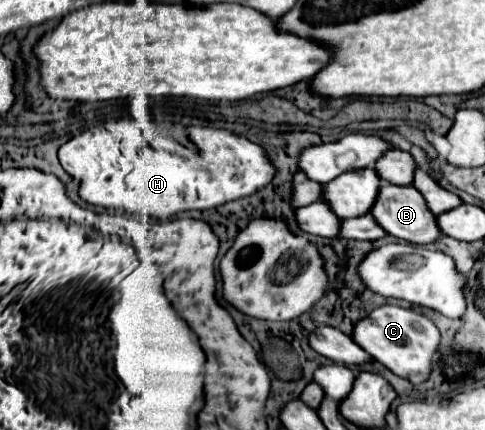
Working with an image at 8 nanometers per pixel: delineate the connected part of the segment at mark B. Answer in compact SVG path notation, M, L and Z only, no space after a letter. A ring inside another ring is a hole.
M383 183L379 197L371 209L373 217L377 219L377 223L393 237L405 239L409 243L415 245L427 245L427 243L435 243L435 239L439 239L443 233L439 231L439 225L435 223L435 215L431 213L431 209L427 207L425 197L415 189L415 187L401 187L401 185L393 185L393 183Z

